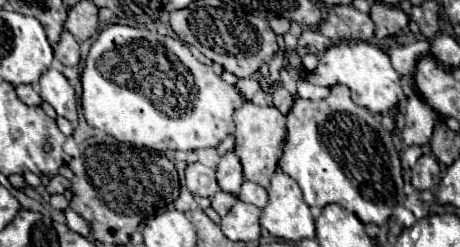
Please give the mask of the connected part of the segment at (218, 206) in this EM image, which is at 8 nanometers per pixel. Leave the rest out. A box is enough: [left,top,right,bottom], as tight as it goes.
[211,190,237,216]

